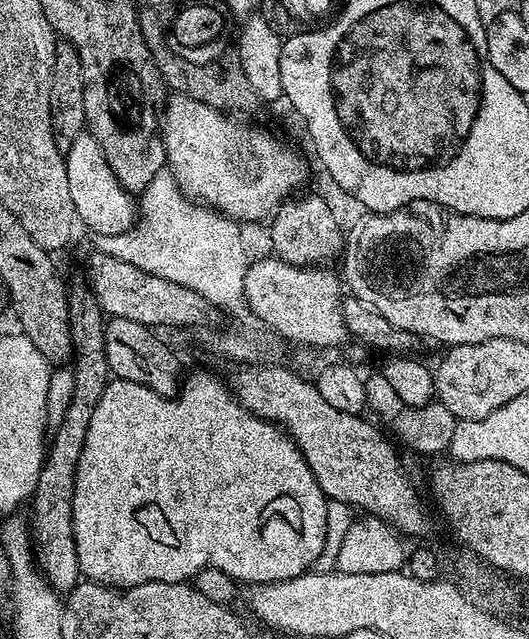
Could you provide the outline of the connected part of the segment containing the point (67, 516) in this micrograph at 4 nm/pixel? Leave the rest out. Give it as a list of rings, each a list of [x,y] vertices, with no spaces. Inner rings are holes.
[[[87,283],[71,286],[68,289],[68,326],[72,335],[74,358],[70,368],[74,375],[74,396],[66,411],[62,427],[54,431],[53,439],[47,446],[44,465],[38,475],[36,489],[30,498],[32,517],[30,528],[35,556],[39,568],[49,586],[57,593],[67,594],[81,580],[78,563],[78,547],[74,543],[74,483],[78,471],[78,459],[82,459],[82,443],[86,443],[86,427],[90,427],[90,415],[102,399],[110,380],[110,370],[104,346],[104,327],[106,314],[100,308],[98,299],[92,294],[92,286]]]

